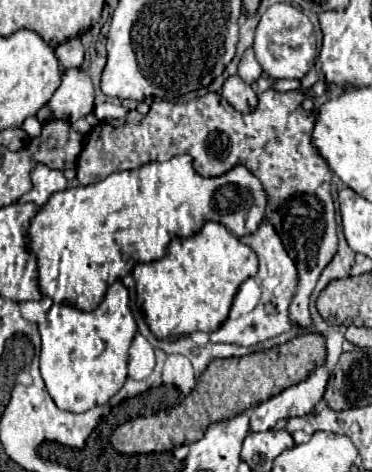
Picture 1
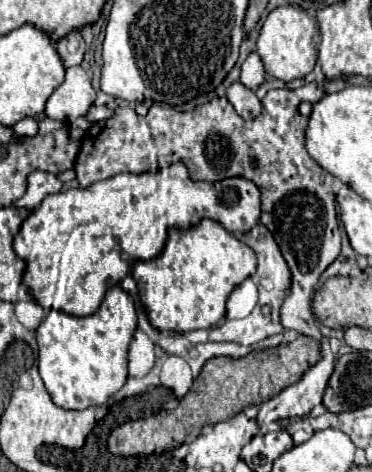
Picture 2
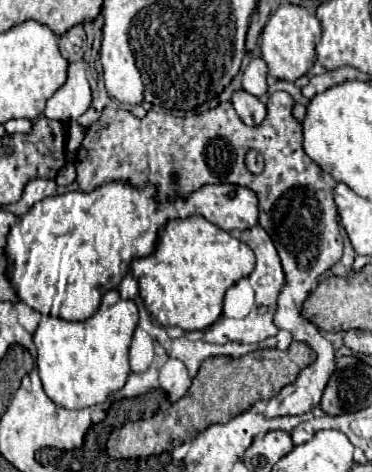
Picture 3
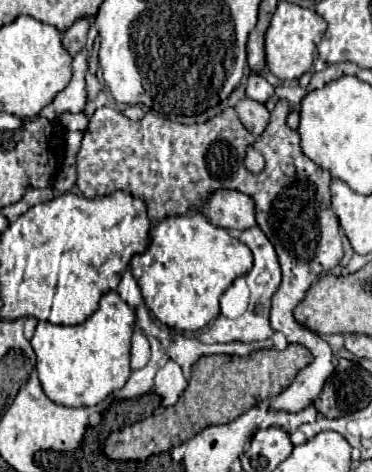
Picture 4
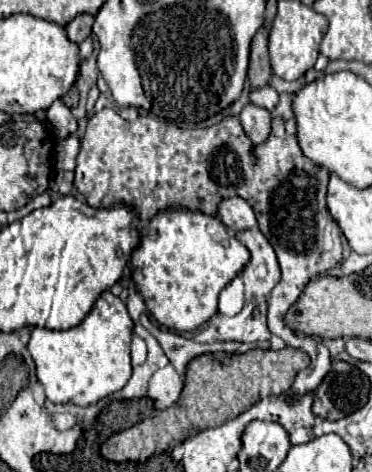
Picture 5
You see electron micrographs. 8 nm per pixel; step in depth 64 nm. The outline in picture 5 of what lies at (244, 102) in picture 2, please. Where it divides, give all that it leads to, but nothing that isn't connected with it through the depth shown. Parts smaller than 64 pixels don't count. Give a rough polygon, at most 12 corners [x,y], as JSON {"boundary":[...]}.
{"boundary":[[246,104],[240,112],[244,132],[254,144],[270,134],[266,108]]}

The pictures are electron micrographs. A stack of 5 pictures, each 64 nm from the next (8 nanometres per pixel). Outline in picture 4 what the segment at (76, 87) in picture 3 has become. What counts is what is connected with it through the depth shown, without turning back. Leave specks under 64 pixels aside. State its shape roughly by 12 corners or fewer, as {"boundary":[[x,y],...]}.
{"boundary":[[86,50],[74,56],[72,80],[40,112],[56,120],[84,112],[88,102]]}

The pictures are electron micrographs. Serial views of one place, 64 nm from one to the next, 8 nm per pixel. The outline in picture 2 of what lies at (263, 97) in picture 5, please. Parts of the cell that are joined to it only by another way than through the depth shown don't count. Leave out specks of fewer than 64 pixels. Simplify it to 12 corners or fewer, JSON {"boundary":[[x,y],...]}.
{"boundary":[[256,52],[244,64],[240,82],[250,90],[264,82],[264,64]]}

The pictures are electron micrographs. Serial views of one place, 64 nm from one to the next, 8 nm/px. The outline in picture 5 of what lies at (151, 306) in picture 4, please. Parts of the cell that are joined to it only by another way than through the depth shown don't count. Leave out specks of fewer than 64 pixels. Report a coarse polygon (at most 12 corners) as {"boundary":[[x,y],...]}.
{"boundary":[[204,212],[140,230],[132,280],[152,318],[204,326],[248,248]]}

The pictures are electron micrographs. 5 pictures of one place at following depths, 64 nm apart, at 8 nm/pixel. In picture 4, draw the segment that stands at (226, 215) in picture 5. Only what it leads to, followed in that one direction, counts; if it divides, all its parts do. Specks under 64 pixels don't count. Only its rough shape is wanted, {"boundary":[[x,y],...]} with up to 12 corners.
{"boundary":[[216,190],[202,214],[224,230],[256,226],[254,200]]}

